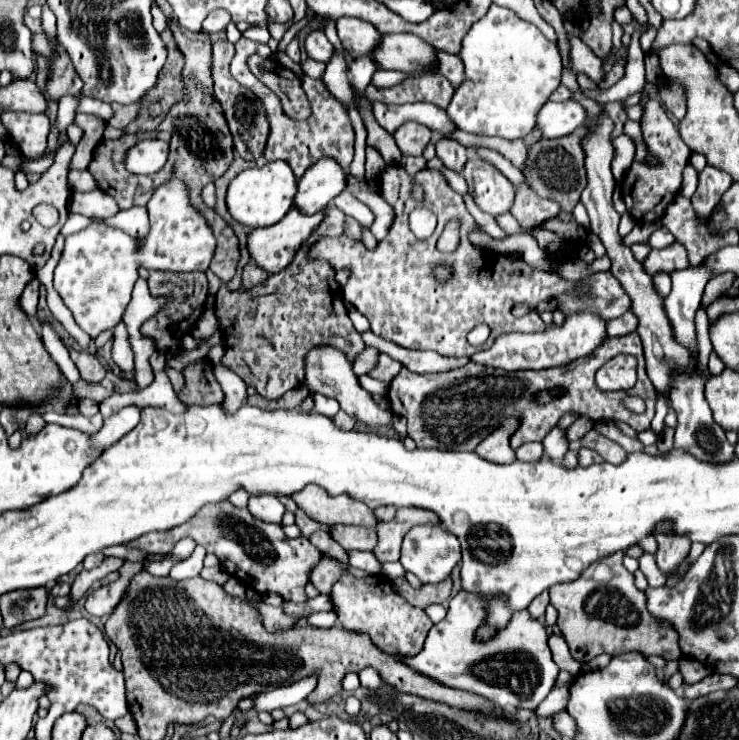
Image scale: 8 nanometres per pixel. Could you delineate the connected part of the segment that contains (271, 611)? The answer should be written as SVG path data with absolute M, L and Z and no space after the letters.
M264 602L258 604L258 610L262 614L262 620L264 620L264 626L272 632L272 630L280 630L280 628L290 628L294 624L298 624L298 618L290 618L282 612L282 608L278 606L268 606Z

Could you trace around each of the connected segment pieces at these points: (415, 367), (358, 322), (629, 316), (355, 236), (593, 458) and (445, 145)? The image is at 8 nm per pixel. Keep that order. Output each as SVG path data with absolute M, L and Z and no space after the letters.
M370 330L362 334L364 344L378 348L380 352L392 356L394 360L398 360L402 366L406 366L410 372L416 374L430 374L430 372L448 372L452 368L462 368L464 364L470 362L470 358L444 358L436 352L422 352L422 350L408 350L408 348L400 348L376 334L372 334Z
M350 308L348 310L348 314L350 314L350 320L352 320L352 324L354 324L354 328L358 330L358 332L364 332L364 330L368 330L370 328L370 324L368 324L368 320L356 310L356 308Z
M626 312L624 316L608 322L608 336L626 336L630 332L636 332L636 324L636 316L632 312Z
M347 217L346 219L344 234L353 240L362 241L362 227L359 222L352 217Z
M582 448L580 452L580 458L578 458L578 462L582 464L582 466L588 466L588 464L596 464L596 462L602 462L602 456L600 454L596 454L594 450L588 450L588 448Z
M446 138L436 142L436 154L448 170L456 170L456 172L462 172L464 164L470 158L468 150L462 144L458 144L454 140L446 140Z

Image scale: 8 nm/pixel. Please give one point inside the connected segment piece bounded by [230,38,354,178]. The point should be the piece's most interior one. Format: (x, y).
(328, 132)

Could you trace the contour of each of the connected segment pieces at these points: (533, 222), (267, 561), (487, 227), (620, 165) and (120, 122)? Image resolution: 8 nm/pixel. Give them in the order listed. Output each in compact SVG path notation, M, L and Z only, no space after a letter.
M522 184L516 190L516 200L510 212L522 228L532 228L544 224L544 220L558 216L560 206L552 200L540 198L528 184Z
M230 502L220 504L208 504L198 512L190 522L176 526L168 532L152 532L144 534L142 538L126 544L130 548L140 548L150 554L168 554L174 544L190 536L196 540L196 544L204 546L206 552L216 554L220 558L222 568L238 578L248 588L254 588L260 594L276 592L284 600L292 600L294 603L306 601L305 588L310 580L312 568L318 564L322 554L308 542L308 538L286 538L280 524L266 524L260 520L254 520L248 512L248 508L236 508Z
M470 194L464 196L464 202L466 202L468 212L474 216L474 220L476 220L476 224L480 226L482 232L486 232L486 234L492 236L492 238L506 238L506 236L508 236L508 234L506 234L506 232L496 224L496 218L492 218L492 216L484 214L482 210L478 210L478 206L476 206L474 200L470 198Z
M622 134L618 138L612 140L614 144L614 160L612 160L612 174L616 178L616 182L622 182L626 170L632 166L632 160L634 160L634 154L636 154L636 148L634 148L634 142Z
M112 104L112 108L114 108L114 118L110 120L110 126L114 126L114 128L126 128L138 116L140 104L130 104L130 106Z

